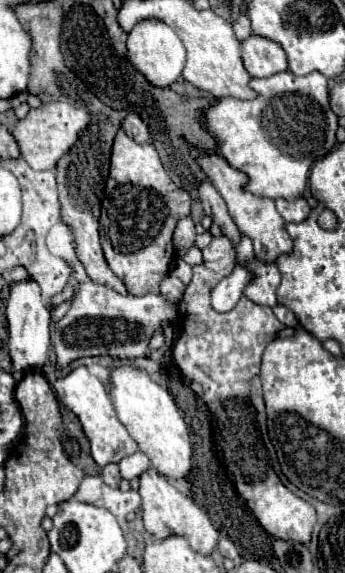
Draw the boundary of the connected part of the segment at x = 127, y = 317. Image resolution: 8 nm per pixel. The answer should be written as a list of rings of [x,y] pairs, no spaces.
[[[84,281],[84,283],[78,285],[78,291],[74,293],[70,311],[58,321],[58,325],[56,325],[56,331],[58,333],[52,335],[52,341],[54,341],[56,353],[58,353],[60,367],[68,367],[74,359],[80,359],[80,357],[102,357],[102,355],[108,355],[112,359],[138,359],[138,357],[148,357],[152,335],[156,331],[164,329],[166,325],[174,323],[176,317],[178,317],[176,303],[172,303],[172,301],[160,297],[160,295],[142,295],[142,297],[136,297],[136,295],[120,295],[118,291],[114,291],[110,287],[104,287],[100,283]]]

